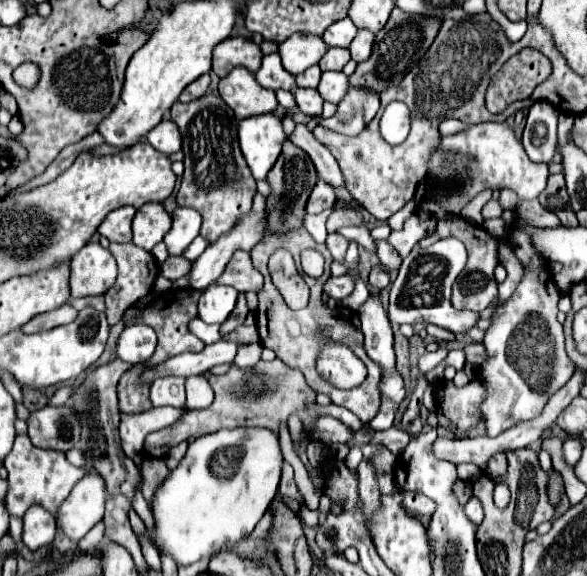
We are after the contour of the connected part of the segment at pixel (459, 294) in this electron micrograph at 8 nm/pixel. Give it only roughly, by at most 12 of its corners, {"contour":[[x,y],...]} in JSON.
{"contour":[[465,218],[439,219],[421,248],[459,238],[469,254],[451,304],[485,310],[497,298],[499,240]]}

